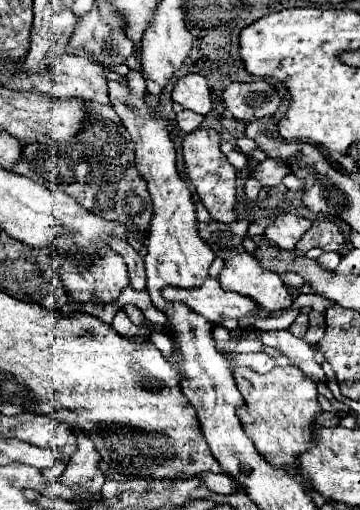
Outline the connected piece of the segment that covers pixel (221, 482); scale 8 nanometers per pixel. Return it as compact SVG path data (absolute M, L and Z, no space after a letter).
M202 472L198 474L202 482L206 482L208 490L214 490L214 494L234 494L234 490L242 490L234 480L230 480L224 472L222 474L212 474L212 472Z

